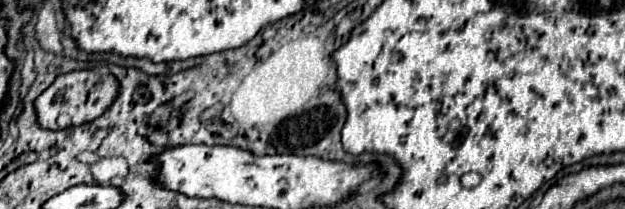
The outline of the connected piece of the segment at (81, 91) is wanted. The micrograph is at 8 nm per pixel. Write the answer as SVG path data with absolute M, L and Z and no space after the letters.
M93 70L61 74L53 80L53 84L47 90L43 90L35 98L33 104L35 104L37 122L41 128L47 128L47 130L59 130L57 116L61 116L61 114L67 114L71 118L69 126L79 126L79 124L91 122L109 108L109 104L117 96L117 90L119 90L119 84L111 74L97 74Z

